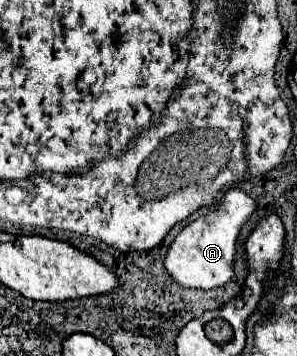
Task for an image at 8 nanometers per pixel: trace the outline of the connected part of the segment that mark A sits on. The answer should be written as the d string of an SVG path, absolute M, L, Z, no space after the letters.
M233 188L225 194L225 200L217 206L217 210L207 212L205 216L199 216L195 222L185 226L179 236L173 240L173 244L167 250L165 256L165 268L169 274L185 288L199 288L199 290L211 290L225 286L233 280L233 262L237 254L237 236L241 234L243 226L249 222L249 218L257 212L257 202L247 196L243 190Z

